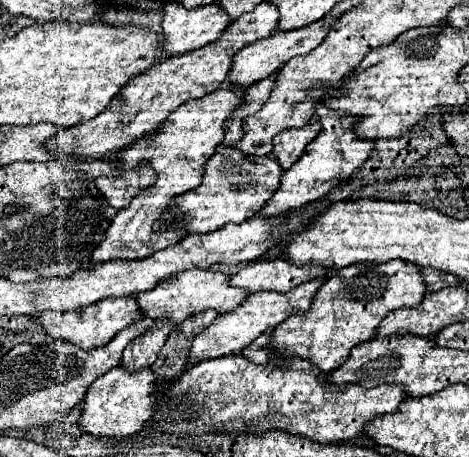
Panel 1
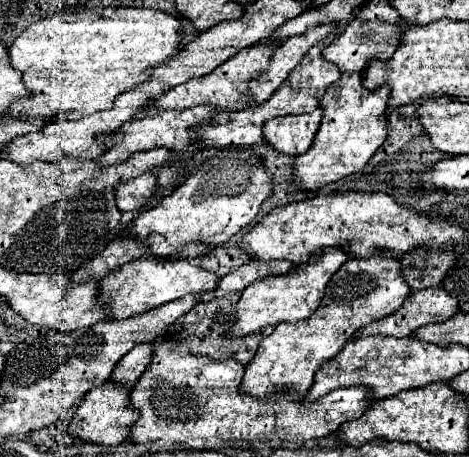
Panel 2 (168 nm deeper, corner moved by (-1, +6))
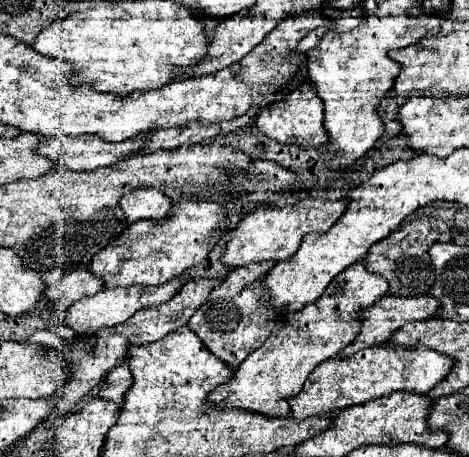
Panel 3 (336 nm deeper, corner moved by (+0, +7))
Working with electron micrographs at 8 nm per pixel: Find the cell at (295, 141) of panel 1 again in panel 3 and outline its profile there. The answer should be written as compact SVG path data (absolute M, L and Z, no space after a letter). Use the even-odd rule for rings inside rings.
M306 80L298 88L291 91L280 103L272 103L256 115L256 127L270 139L278 143L292 143L300 147L320 147L328 143L328 131L322 125L324 105L317 96L314 84Z

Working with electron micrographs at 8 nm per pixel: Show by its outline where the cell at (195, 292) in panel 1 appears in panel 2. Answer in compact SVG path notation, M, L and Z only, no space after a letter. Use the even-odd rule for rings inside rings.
M143 256L109 272L99 282L99 288L105 300L109 302L111 318L121 320L121 318L129 318L153 310L157 306L163 306L187 294L203 296L205 292L213 292L217 282L219 278L215 274L203 270L197 264L191 264L189 260L153 260L153 256Z

